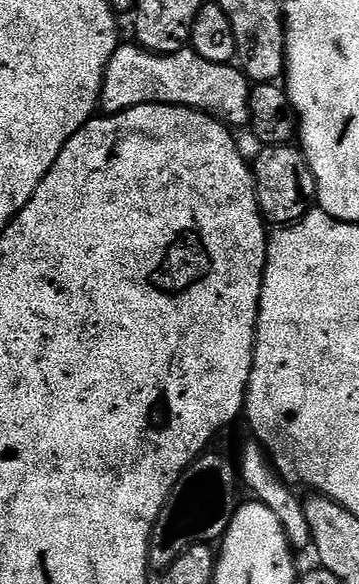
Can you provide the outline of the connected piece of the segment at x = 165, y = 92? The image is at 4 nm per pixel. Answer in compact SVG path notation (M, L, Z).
M140 45L132 46L118 46L117 52L111 57L111 61L105 70L105 86L101 89L99 104L100 110L105 115L118 115L120 111L126 111L144 103L166 103L172 107L189 107L193 111L202 111L204 115L210 115L211 118L218 119L230 129L249 127L251 84L240 66L233 63L203 61L203 57L199 57L191 49L177 51L174 55L156 55L154 51L146 51Z

